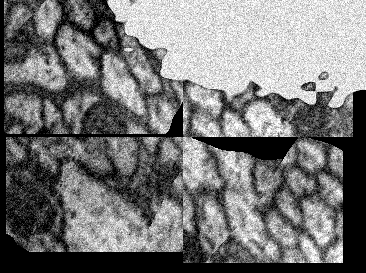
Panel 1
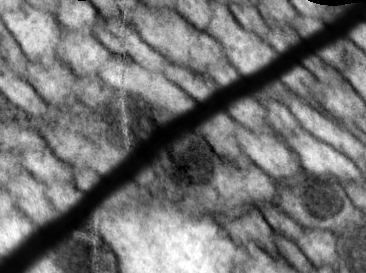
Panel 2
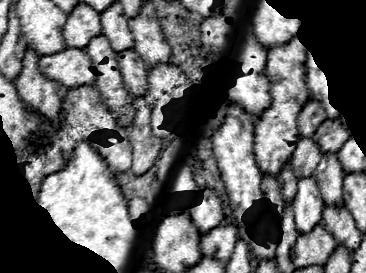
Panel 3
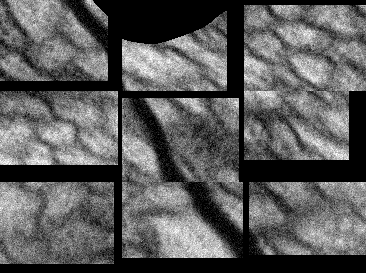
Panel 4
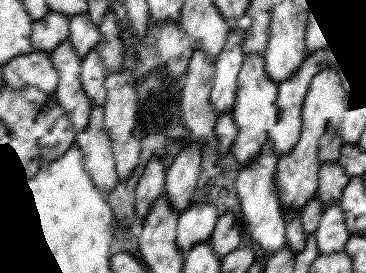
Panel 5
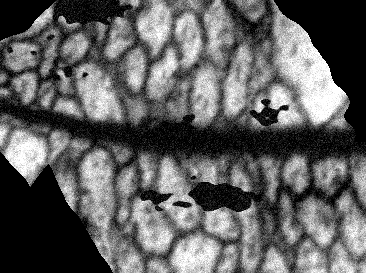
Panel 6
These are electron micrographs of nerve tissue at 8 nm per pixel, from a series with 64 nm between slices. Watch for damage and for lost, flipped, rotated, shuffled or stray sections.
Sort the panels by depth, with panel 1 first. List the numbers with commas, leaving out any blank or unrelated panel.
1, 2, 3, 4, 5, 6

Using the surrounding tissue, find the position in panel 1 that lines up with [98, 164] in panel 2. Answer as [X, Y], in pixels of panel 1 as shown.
[253, 122]

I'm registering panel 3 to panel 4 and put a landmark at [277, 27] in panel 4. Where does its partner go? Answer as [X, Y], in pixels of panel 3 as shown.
[325, 164]

